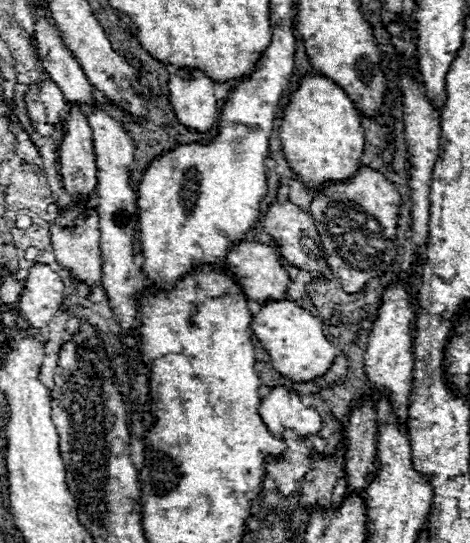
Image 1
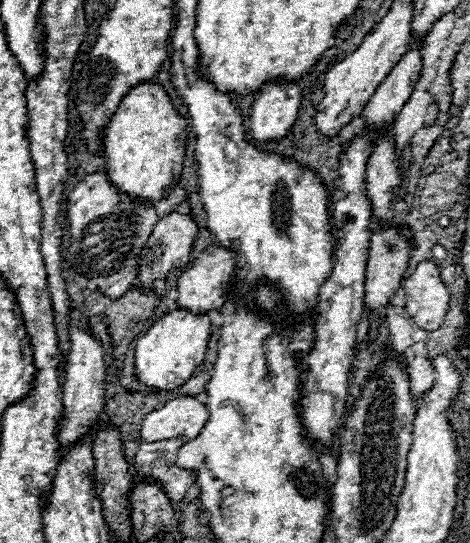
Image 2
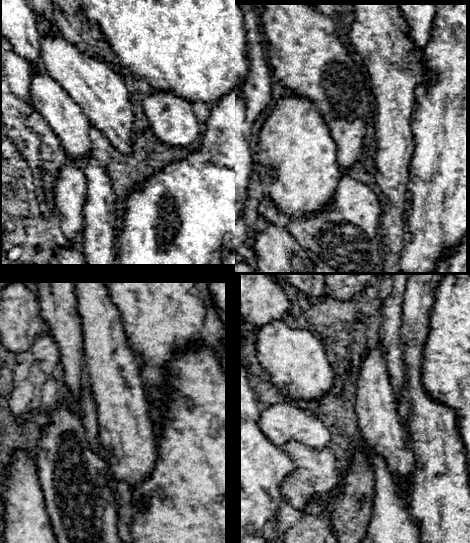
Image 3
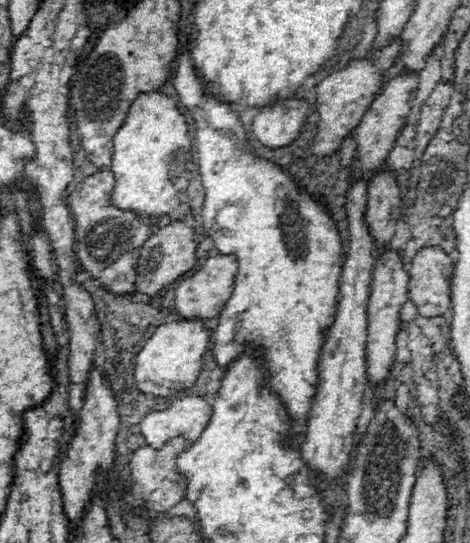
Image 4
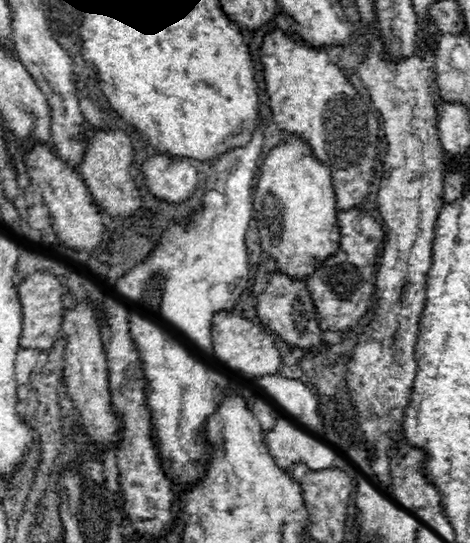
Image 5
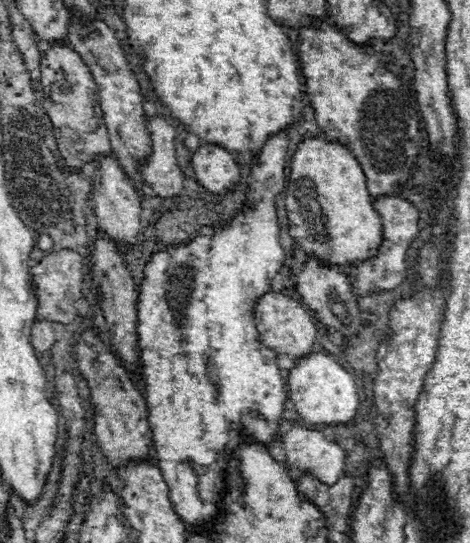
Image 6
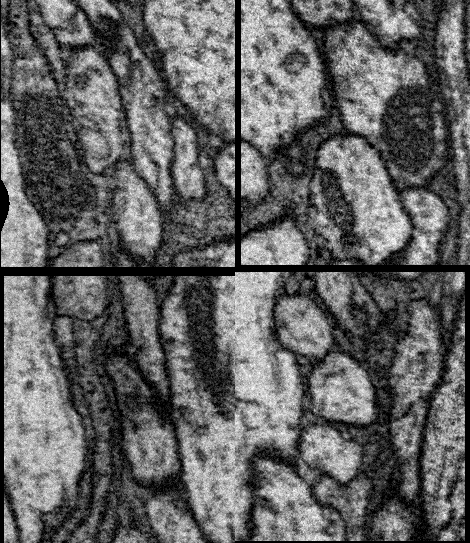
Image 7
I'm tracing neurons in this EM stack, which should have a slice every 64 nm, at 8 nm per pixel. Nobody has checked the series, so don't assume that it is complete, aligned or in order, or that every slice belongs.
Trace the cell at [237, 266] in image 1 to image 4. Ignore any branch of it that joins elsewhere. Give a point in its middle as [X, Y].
[203, 295]

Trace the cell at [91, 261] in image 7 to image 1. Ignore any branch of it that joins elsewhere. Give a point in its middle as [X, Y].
[45, 291]

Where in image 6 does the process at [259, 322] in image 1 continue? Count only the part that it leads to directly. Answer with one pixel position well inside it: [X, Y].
[323, 393]

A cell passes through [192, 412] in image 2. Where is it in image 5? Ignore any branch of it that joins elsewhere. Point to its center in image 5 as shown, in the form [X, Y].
[289, 441]

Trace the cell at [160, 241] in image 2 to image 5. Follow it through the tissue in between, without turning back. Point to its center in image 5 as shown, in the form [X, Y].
[286, 305]

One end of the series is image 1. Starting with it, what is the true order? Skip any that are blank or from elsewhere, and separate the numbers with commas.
1, 2, 3, 4, 5, 6, 7

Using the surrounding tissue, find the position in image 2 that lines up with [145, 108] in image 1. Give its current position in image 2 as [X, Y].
[324, 108]

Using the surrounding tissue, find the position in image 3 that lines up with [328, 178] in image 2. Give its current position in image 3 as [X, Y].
[120, 177]

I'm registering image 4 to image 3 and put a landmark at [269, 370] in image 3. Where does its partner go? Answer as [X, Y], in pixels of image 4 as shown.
[201, 358]

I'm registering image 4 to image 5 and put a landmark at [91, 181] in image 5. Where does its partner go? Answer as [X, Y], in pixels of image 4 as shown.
[351, 128]

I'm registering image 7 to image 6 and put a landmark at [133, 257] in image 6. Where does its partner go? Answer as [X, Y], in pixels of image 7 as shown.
[151, 249]

